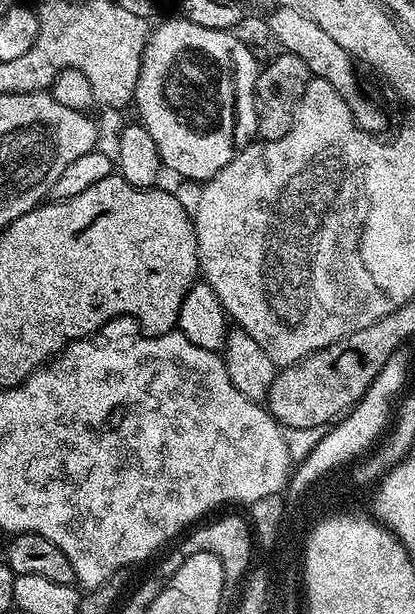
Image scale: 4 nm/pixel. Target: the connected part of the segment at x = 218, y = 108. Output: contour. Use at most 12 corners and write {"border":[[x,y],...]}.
{"border":[[170,16],[132,104],[161,164],[204,183],[258,136],[259,64]]}

